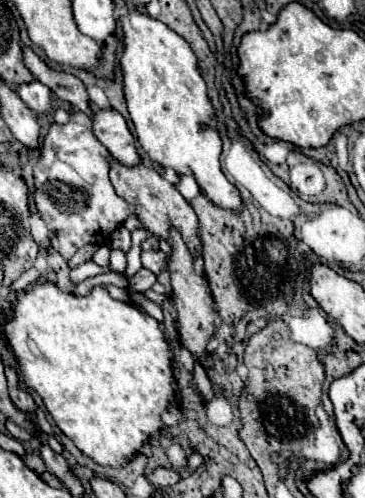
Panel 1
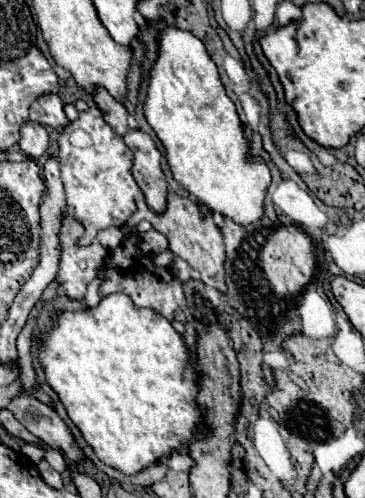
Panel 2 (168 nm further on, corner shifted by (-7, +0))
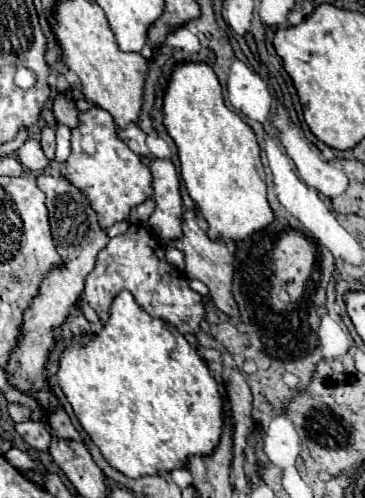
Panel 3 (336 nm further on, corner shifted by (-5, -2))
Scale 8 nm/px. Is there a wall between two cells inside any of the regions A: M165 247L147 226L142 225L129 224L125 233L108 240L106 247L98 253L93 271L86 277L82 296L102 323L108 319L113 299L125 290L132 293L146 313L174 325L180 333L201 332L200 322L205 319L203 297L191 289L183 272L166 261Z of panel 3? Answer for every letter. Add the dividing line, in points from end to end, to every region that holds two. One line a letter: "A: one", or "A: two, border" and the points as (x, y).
A: one

